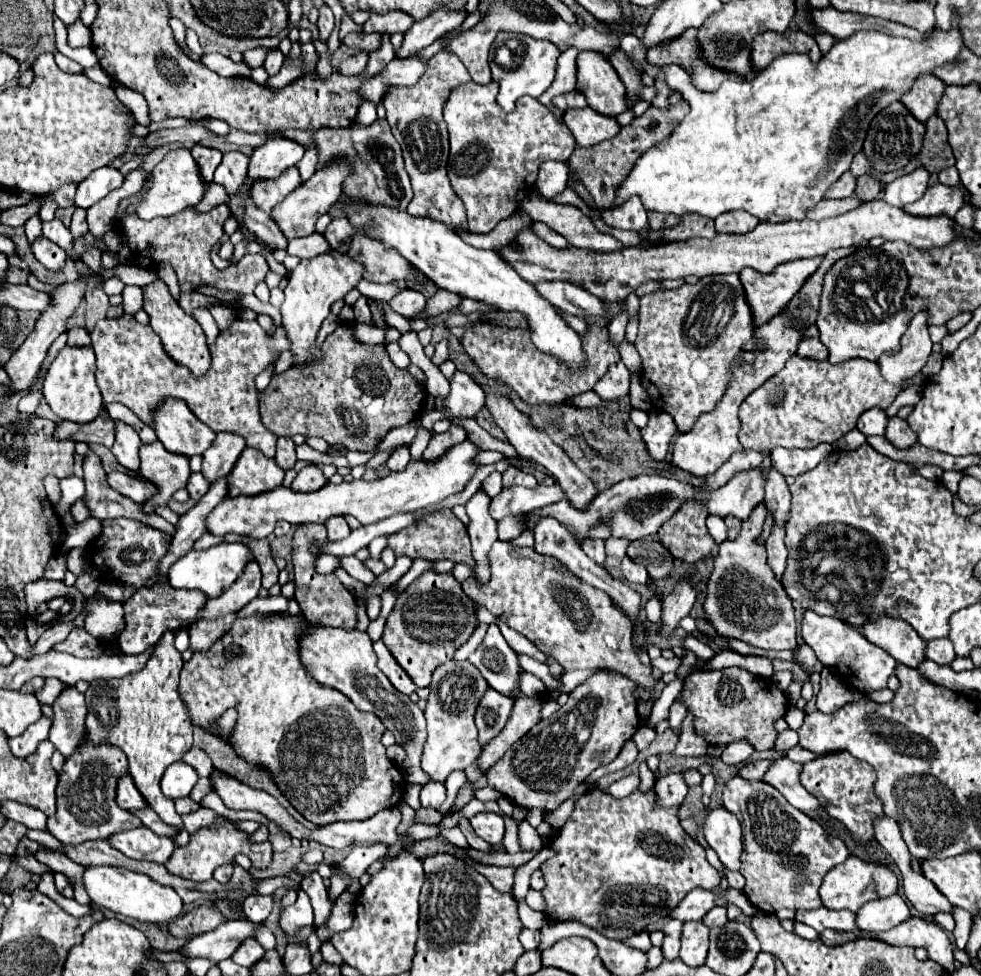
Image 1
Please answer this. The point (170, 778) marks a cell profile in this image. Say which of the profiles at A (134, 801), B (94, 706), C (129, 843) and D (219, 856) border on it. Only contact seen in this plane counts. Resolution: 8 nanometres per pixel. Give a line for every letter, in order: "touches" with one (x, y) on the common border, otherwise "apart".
A: apart
B: touches (161, 777)
C: apart
D: apart

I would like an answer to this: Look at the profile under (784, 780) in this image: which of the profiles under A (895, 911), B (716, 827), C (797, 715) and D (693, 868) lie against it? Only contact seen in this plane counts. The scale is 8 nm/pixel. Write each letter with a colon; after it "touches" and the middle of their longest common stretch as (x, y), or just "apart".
A: apart
B: apart
C: apart
D: apart

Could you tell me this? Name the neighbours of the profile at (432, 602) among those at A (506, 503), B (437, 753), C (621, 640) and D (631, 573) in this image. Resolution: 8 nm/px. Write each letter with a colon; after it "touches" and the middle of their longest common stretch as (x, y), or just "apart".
A: apart
B: touches (435, 669)
C: touches (466, 594)
D: apart

